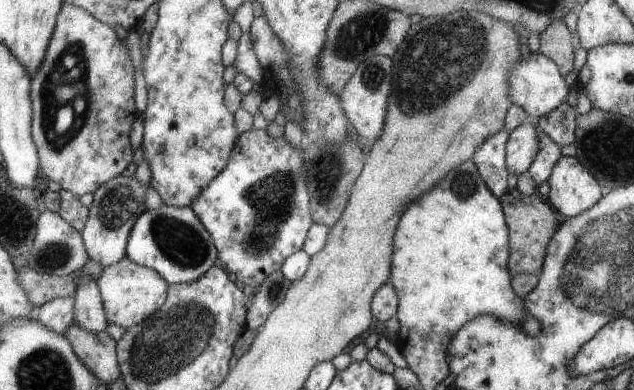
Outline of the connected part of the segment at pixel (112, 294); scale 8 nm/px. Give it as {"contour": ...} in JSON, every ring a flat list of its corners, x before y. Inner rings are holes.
{"contour":[[127,257,105,267,97,281,109,324,117,324,125,330,157,313,166,301,169,290,168,282,156,270,137,264]]}

